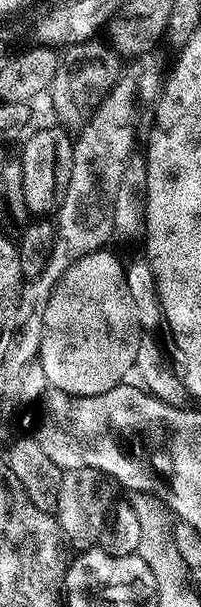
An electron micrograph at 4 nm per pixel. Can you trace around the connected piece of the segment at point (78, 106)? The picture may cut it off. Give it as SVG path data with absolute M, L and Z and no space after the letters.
M87 40L79 45L70 45L60 54L55 79L47 90L49 105L61 125L72 131L80 130L88 121L97 104L102 101L113 85L122 76L122 58L112 48L99 45L98 40Z

